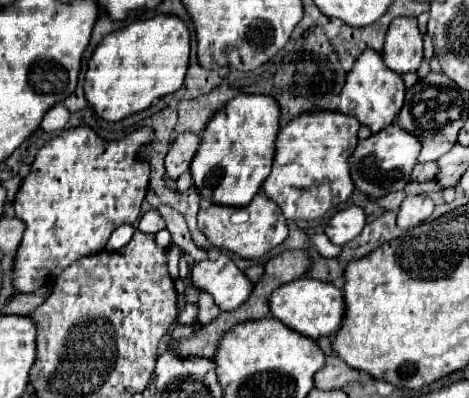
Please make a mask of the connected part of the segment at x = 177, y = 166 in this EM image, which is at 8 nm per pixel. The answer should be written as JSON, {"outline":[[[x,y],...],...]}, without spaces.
{"outline":[[[190,132],[180,134],[172,142],[172,146],[166,154],[166,174],[176,180],[180,174],[188,172],[190,162],[194,158],[198,146],[200,146],[200,136],[198,134],[190,134]]]}

